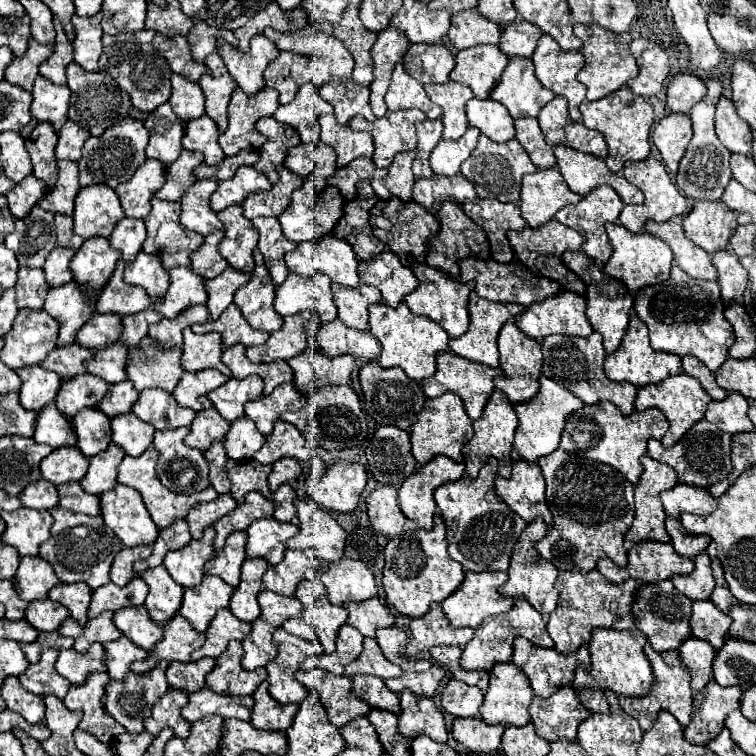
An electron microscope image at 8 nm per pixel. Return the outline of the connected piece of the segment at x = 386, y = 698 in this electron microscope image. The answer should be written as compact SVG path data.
M358 674L352 678L352 684L354 684L352 688L354 688L356 696L366 700L372 708L384 708L392 714L400 712L398 694L390 692L380 678L368 676L368 674Z

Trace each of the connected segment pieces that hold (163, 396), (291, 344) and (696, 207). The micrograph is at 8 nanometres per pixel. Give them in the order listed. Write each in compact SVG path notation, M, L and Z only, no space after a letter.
M146 388L140 392L138 402L132 412L142 420L152 424L156 430L172 430L180 426L190 426L196 412L190 408L180 408L172 394L160 388Z
M298 312L294 316L286 316L284 324L278 332L272 332L268 342L262 346L246 348L246 356L252 362L274 362L274 360L288 360L308 346L306 336L306 322L310 312Z
M696 200L682 226L688 240L704 248L708 254L714 254L716 250L730 250L728 240L738 224L736 212L732 212L724 202Z

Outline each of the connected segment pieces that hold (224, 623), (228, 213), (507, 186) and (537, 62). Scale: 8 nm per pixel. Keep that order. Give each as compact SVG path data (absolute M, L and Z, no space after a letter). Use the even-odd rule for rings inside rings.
M222 608L216 612L216 616L210 622L210 628L206 630L206 642L202 648L192 652L192 660L200 658L218 658L230 640L244 640L244 636L250 632L250 624L244 620L238 620L230 608Z
M232 204L218 212L220 222L224 224L224 238L218 244L220 254L226 258L226 262L242 272L252 272L254 258L252 252L258 244L258 230L252 226L248 218L242 214L240 204Z
M482 134L478 140L478 146L474 148L472 156L468 156L468 160L462 164L460 172L474 184L478 198L496 198L500 202L518 204L522 176L536 172L536 166L532 164L530 156L526 154L526 150L516 138L500 144L500 142L492 142L488 136Z
M542 34L532 54L532 62L536 66L536 76L544 84L544 88L560 94L568 100L570 118L580 122L580 102L586 98L586 88L576 80L576 74L584 66L582 52L566 52L562 50L552 36Z

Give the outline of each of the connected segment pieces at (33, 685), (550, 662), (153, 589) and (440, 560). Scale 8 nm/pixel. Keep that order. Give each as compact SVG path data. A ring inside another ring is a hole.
M46 648L40 654L40 660L36 664L30 664L26 668L26 672L22 672L18 676L20 684L28 692L38 694L38 696L54 694L58 698L64 698L66 692L68 692L68 688L70 688L70 682L56 672L56 668L54 668L56 656L58 656L56 648Z
M518 636L514 640L512 662L528 676L534 694L544 698L556 692L556 688L570 684L580 662L588 664L588 644L580 646L578 652L560 654L554 648L534 646L530 640Z
M156 566L154 570L142 572L142 578L150 586L150 592L144 600L146 610L150 612L154 622L166 624L168 618L172 618L180 610L184 588L168 576L164 566Z
M440 514L434 516L434 528L402 532L384 546L384 578L382 586L386 592L386 604L396 612L416 618L430 610L430 604L448 598L464 580L464 570L458 562L448 556L448 542L444 520Z

